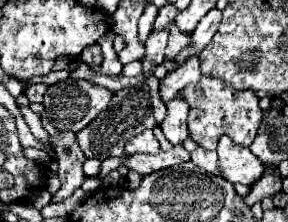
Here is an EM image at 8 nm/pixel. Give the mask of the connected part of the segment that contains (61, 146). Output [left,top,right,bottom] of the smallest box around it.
[50,132,86,202]

